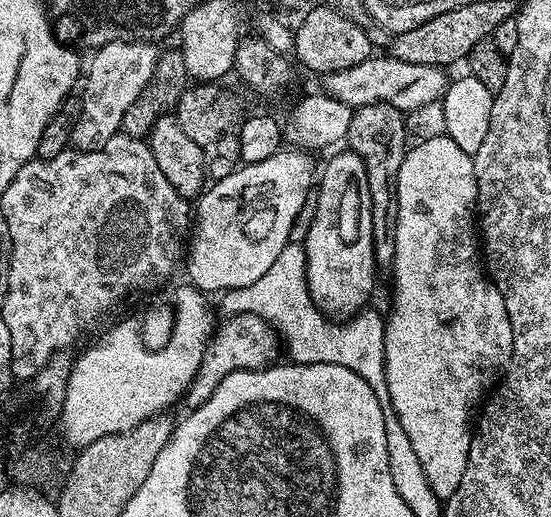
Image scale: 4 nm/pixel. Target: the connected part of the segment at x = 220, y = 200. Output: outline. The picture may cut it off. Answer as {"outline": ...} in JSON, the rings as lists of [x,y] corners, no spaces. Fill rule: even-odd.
{"outline":[[[278,151],[266,158],[266,162],[233,167],[213,188],[212,185],[205,187],[200,193],[194,204],[194,235],[186,252],[187,279],[199,292],[223,294],[250,286],[250,282],[258,282],[258,278],[262,278],[270,266],[274,266],[274,258],[278,258],[278,254],[282,254],[284,247],[289,244],[290,226],[302,209],[307,191],[314,187],[314,172],[312,176],[312,160],[307,151],[288,151],[292,152]]]}

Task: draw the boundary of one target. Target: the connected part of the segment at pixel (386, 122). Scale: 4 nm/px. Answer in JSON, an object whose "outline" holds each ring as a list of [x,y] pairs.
{"outline":[[[367,104],[355,109],[350,118],[346,144],[351,151],[360,155],[366,166],[376,263],[381,269],[391,269],[394,256],[392,239],[398,222],[398,170],[402,170],[404,153],[410,144],[410,135],[405,128],[405,113],[389,104]]]}

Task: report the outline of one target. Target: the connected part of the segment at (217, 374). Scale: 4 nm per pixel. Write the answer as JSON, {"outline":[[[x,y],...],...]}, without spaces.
{"outline":[[[243,312],[241,316],[229,316],[223,322],[225,324],[221,328],[219,325],[205,344],[204,357],[198,366],[196,377],[188,383],[186,400],[188,399],[189,409],[202,406],[202,402],[206,402],[210,394],[218,390],[218,382],[222,382],[226,374],[234,374],[238,370],[267,368],[277,359],[276,351],[279,348],[281,351],[282,344],[276,329],[262,318]]]}

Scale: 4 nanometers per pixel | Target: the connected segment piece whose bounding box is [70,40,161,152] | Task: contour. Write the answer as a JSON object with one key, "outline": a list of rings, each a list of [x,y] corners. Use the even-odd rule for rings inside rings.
{"outline":[[[115,40],[95,49],[91,53],[92,61],[87,61],[82,76],[84,96],[80,106],[80,116],[72,127],[71,147],[77,152],[102,150],[110,138],[114,138],[123,129],[124,115],[130,110],[134,98],[142,94],[146,82],[154,74],[161,49],[155,43],[146,40]]]}

